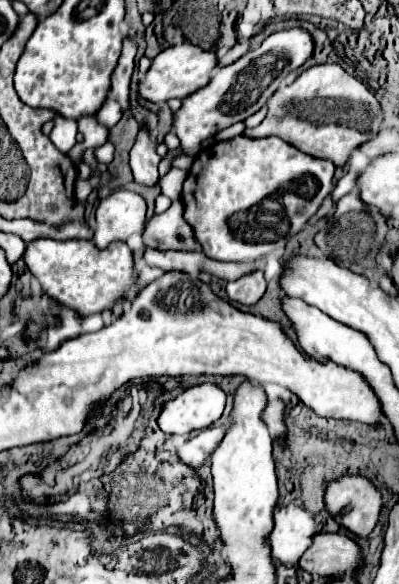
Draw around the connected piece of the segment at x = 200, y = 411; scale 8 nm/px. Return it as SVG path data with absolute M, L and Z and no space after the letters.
M211 382L191 386L177 398L163 404L157 426L165 434L187 434L205 430L217 422L225 410L227 394Z

